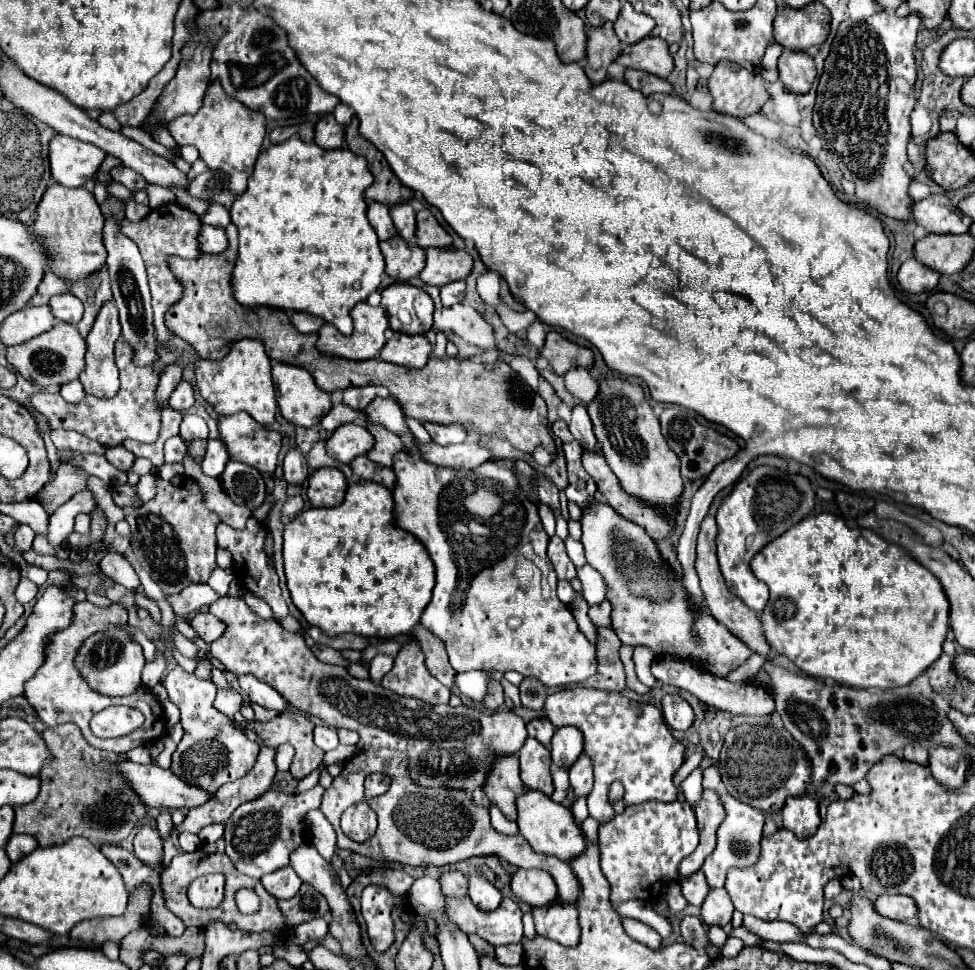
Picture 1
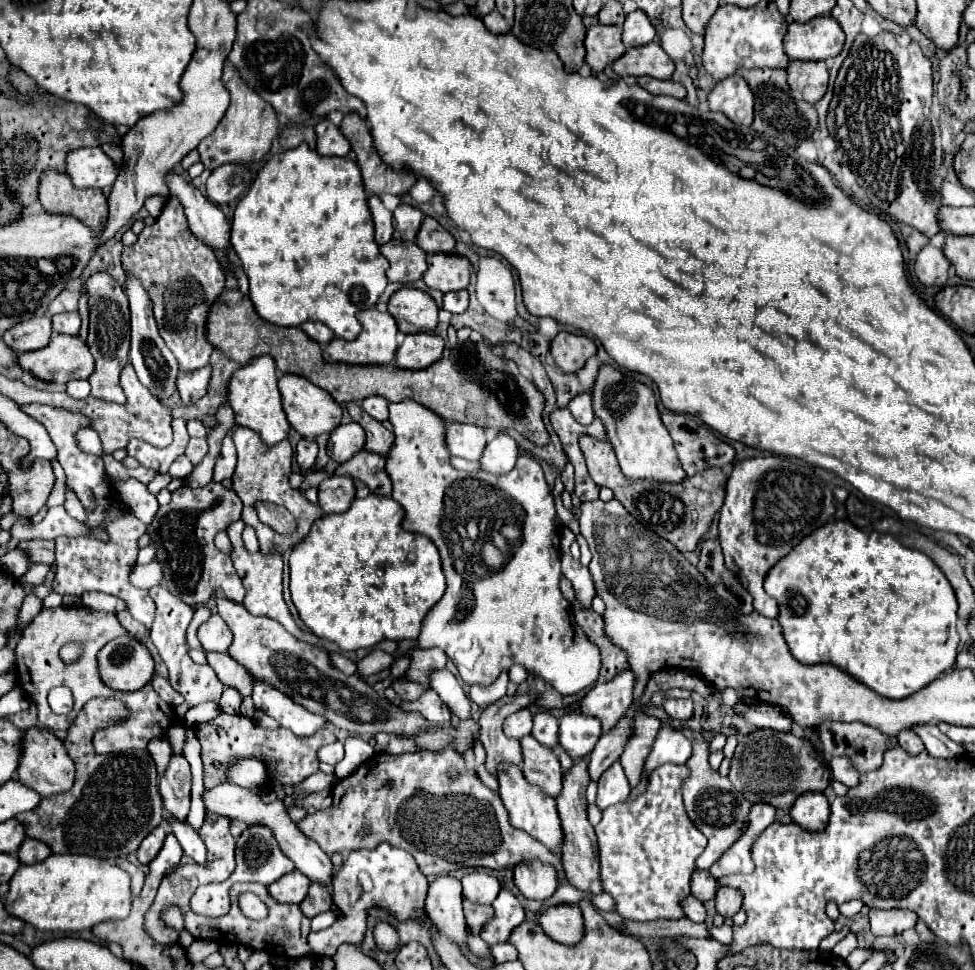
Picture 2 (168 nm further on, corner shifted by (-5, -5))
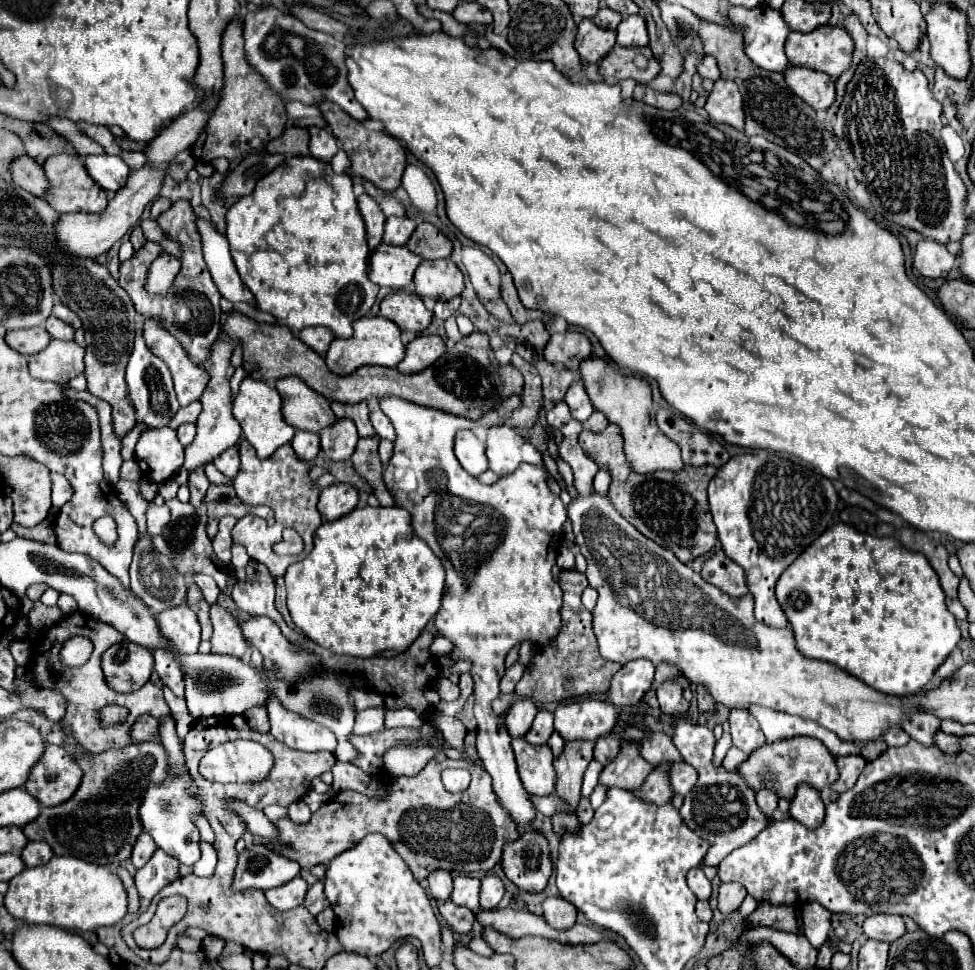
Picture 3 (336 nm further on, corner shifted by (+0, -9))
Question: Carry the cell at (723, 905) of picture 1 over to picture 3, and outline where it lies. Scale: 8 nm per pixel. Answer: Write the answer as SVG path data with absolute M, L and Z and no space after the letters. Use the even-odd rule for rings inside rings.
M724 882L720 884L720 892L718 892L718 910L722 914L730 914L732 910L738 910L742 900L746 898L746 888L742 884L736 882Z

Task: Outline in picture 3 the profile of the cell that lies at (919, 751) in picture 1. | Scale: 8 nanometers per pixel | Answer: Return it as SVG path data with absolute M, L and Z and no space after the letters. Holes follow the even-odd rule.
M892 724L892 726L884 732L884 740L886 740L888 746L902 746L902 744L906 744L906 742L910 740L910 736L902 730L902 726Z

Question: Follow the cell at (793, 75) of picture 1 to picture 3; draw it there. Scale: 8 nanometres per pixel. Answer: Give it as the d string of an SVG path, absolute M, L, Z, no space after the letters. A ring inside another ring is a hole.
M792 66L786 72L786 82L792 92L800 96L806 104L810 104L814 110L828 110L834 104L834 78L824 72Z

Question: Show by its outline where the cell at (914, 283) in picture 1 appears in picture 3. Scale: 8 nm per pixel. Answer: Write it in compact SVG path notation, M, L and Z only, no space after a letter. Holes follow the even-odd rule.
M922 238L916 246L914 268L926 278L946 278L956 262L956 254L948 252L948 248L940 242Z

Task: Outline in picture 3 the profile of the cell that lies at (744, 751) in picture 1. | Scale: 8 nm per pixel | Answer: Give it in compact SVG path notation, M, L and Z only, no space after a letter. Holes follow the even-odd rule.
M794 736L790 740L764 744L756 752L752 752L742 766L738 766L738 772L746 778L752 790L758 792L760 788L770 788L780 798L794 798L796 786L802 782L812 784L818 790L824 790L838 780L836 758L828 752L828 748L820 740L804 736Z

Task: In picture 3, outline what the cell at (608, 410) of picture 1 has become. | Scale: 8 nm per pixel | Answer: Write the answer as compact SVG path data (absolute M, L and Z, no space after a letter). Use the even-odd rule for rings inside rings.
M590 356L580 364L580 374L584 388L592 400L592 406L608 416L612 424L622 428L624 436L624 452L632 468L640 474L656 472L656 470L680 470L680 446L676 446L670 438L666 438L656 426L656 412L652 406L650 384L638 376L624 376L616 368L612 368L606 360Z

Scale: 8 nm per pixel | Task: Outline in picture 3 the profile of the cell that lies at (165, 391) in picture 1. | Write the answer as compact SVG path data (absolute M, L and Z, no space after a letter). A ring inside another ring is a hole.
M178 200L174 202L166 212L162 212L162 216L158 216L158 224L162 226L162 230L172 236L174 240L178 240L182 244L182 268L180 274L176 276L176 282L172 286L172 294L168 296L150 296L144 290L144 280L146 280L146 272L148 266L152 264L152 260L156 256L162 254L162 248L154 242L146 242L146 246L138 252L134 252L134 256L126 262L120 264L120 286L128 292L128 296L132 298L136 312L144 314L144 316L158 316L166 322L166 328L180 340L180 344L184 346L184 350L190 354L190 358L196 364L202 364L208 358L210 346L216 342L216 338L220 336L220 292L216 288L216 284L212 282L212 276L208 272L208 266L204 262L202 256L202 240L196 228L196 214L190 206L188 200Z

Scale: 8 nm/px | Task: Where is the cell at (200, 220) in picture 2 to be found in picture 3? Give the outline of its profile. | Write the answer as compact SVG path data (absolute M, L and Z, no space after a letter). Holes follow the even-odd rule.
M198 218L198 232L202 236L204 260L208 264L208 270L212 274L214 284L218 286L220 294L230 302L246 302L246 304L258 308L252 292L242 284L242 280L238 276L238 270L230 256L226 236L220 234L212 222L204 222L200 218Z

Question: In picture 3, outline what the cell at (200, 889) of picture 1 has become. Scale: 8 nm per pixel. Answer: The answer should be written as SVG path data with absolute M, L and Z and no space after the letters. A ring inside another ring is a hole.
M248 840L246 850L238 858L234 888L236 890L246 890L246 888L270 890L290 882L292 878L298 876L298 872L300 872L298 862L288 860L280 854L274 854L264 846L254 846Z

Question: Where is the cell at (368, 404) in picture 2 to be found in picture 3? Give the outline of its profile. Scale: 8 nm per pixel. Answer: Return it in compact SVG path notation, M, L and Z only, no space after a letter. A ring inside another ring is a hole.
M374 410L374 412L370 412L370 420L372 420L372 426L374 426L374 430L376 430L376 434L380 436L380 438L386 438L386 440L390 440L390 442L394 442L394 428L392 428L392 422L388 420L388 416L384 414L384 412L380 412L380 410Z

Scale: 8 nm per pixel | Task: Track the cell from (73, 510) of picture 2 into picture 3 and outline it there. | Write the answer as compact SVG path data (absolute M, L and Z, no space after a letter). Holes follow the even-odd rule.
M52 474L52 508L58 510L66 500L70 500L70 496L72 488L68 480L64 480L64 476L60 474Z

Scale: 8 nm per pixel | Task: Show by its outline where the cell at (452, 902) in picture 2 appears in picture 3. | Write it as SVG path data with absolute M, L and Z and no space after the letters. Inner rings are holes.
M436 870L428 876L430 882L430 892L436 900L448 900L450 892L452 892L452 876L450 872L444 870Z

